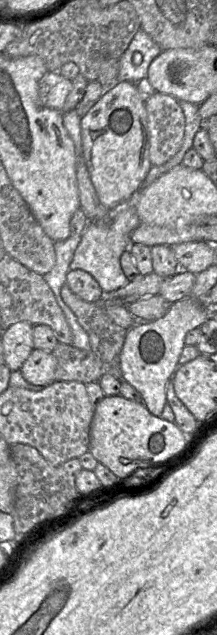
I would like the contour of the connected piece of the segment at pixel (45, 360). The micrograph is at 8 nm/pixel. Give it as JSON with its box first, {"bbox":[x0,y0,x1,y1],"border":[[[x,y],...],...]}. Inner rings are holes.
{"bbox":[19,349,56,387],"border":[[[34,349],[19,371],[28,383],[46,387],[55,382],[55,369],[56,360],[52,353]]]}

